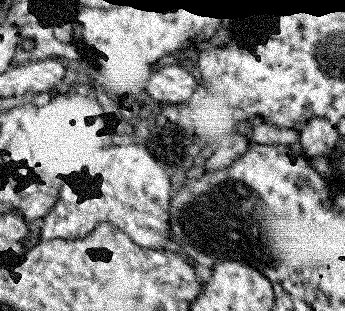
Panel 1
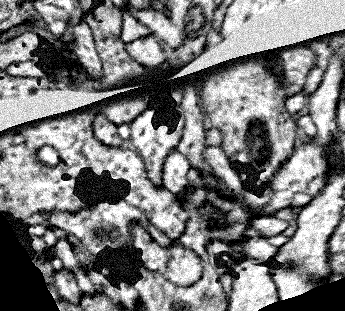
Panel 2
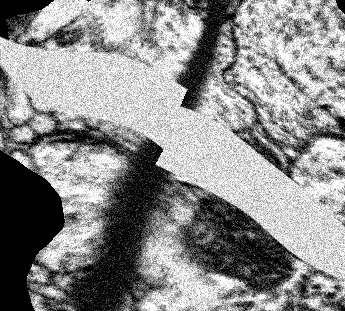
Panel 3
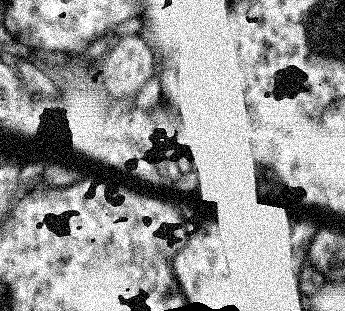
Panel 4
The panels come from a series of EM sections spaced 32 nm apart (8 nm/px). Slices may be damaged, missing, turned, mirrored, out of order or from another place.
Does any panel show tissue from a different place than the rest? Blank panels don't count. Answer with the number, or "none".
2

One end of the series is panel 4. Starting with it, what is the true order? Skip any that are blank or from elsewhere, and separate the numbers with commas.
4, 3, 1

